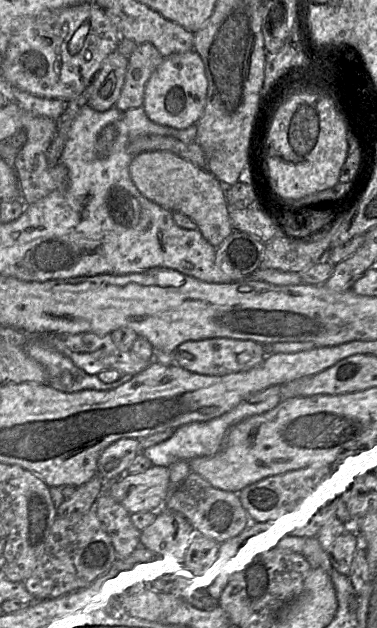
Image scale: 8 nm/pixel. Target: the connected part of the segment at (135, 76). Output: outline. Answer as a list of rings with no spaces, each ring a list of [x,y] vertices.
[[[153,44],[137,45],[129,56],[126,80],[115,105],[120,111],[143,106],[145,86],[163,59]]]

